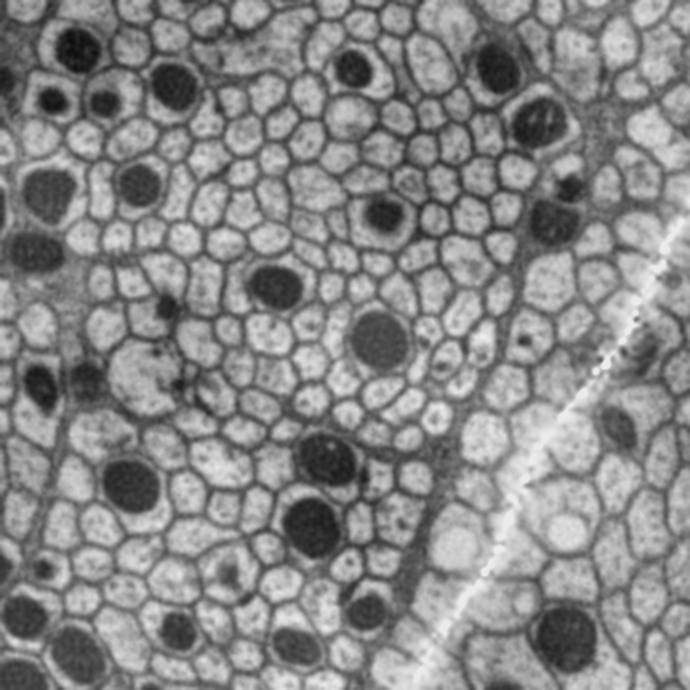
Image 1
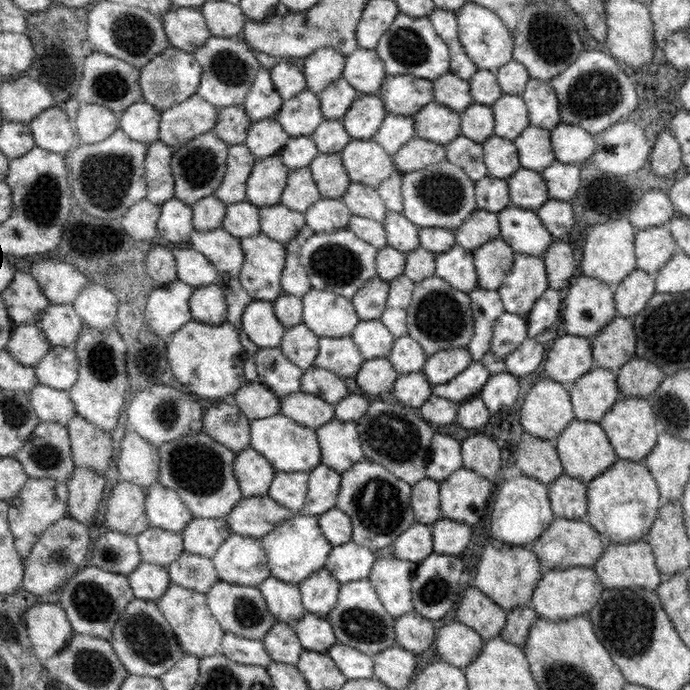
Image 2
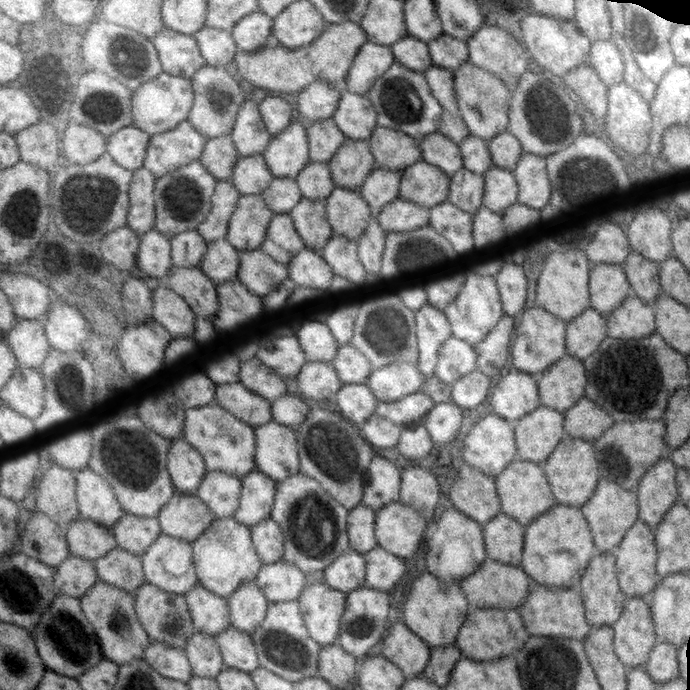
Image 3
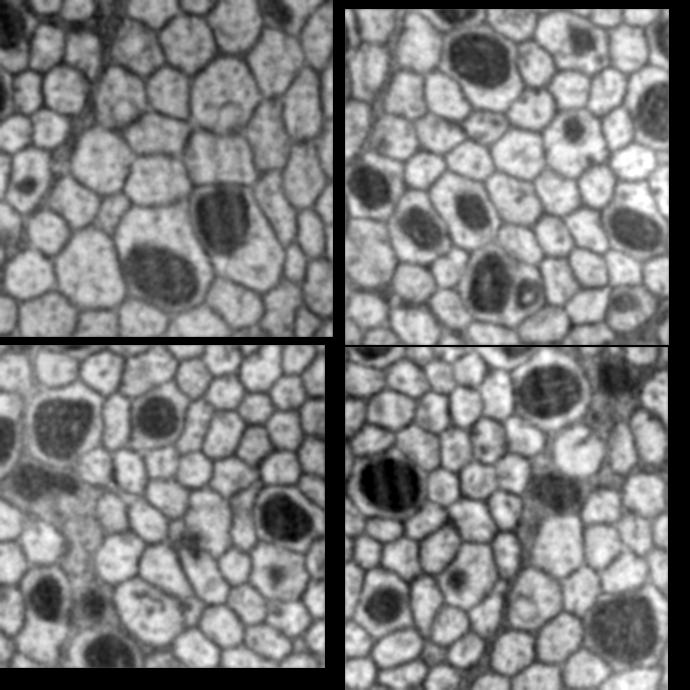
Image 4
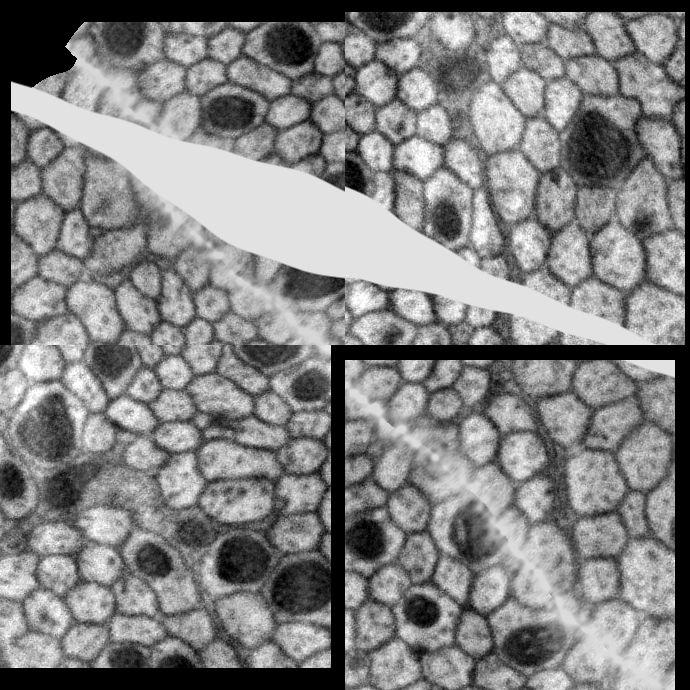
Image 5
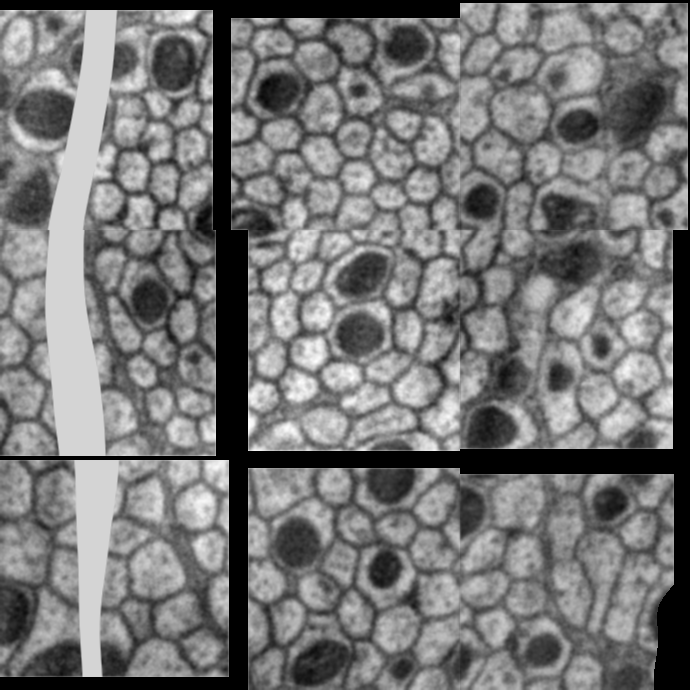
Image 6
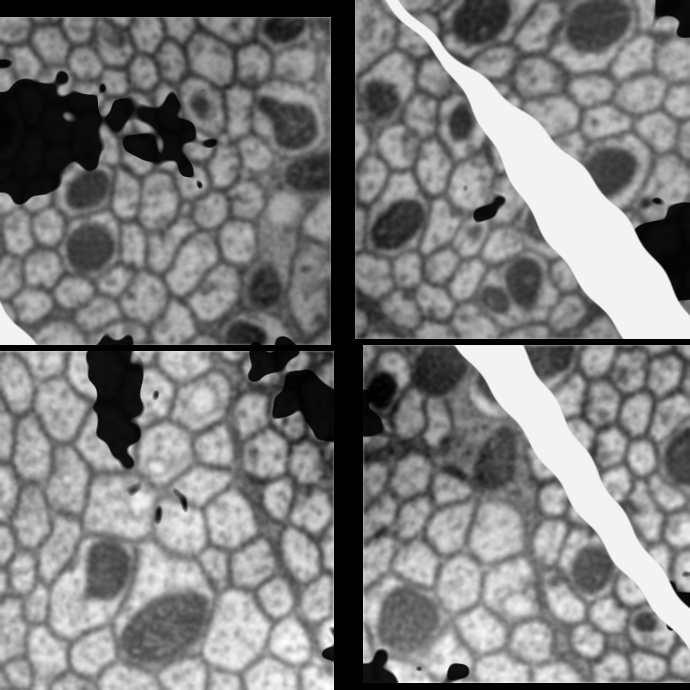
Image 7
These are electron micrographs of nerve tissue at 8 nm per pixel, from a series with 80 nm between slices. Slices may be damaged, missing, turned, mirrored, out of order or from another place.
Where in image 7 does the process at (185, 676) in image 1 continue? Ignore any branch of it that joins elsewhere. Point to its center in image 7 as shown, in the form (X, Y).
(501, 242)

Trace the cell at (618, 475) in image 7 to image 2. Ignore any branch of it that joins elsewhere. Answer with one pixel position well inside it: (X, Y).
(522, 228)

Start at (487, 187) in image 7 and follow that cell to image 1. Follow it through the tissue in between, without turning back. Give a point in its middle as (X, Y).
(217, 621)

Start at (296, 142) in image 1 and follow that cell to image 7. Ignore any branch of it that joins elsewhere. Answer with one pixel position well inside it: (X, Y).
(48, 43)

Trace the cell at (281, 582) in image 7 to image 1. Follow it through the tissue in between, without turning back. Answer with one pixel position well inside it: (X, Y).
(393, 670)

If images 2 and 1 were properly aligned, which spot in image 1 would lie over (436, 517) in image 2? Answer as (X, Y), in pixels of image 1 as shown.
(370, 539)

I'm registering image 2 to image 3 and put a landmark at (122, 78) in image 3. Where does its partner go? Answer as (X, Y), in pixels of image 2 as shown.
(130, 54)

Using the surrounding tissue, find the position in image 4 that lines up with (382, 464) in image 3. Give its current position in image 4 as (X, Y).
(46, 30)

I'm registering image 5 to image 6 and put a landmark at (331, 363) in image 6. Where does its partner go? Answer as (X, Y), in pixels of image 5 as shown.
(351, 420)

